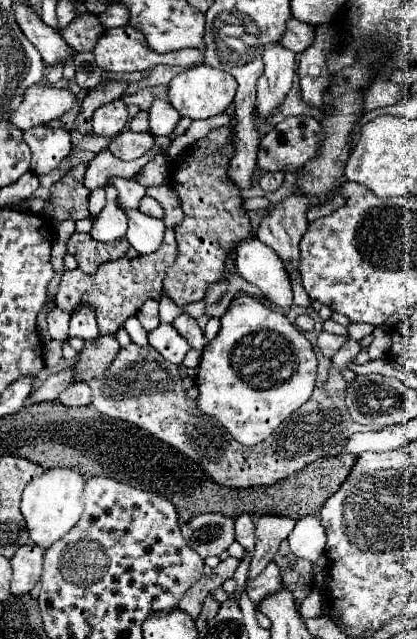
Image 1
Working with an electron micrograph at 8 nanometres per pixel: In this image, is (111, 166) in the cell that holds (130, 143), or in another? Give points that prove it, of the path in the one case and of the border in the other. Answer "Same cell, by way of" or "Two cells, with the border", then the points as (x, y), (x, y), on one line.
Two cells, with the border (107, 149), (113, 156), (121, 160), (131, 161), (143, 156), (145, 152), (151, 149), (154, 143)

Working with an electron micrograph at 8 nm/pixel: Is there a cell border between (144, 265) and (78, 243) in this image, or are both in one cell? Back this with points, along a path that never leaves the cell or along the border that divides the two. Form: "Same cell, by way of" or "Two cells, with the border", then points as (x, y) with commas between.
Two cells, with the border (78, 267), (85, 274), (91, 275), (97, 272), (98, 267), (103, 262), (126, 257)

